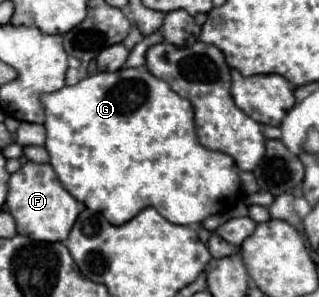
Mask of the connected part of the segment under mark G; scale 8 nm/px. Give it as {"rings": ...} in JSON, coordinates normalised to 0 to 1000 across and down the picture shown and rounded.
{"rings":[[[429,226],[429,232],[373,232],[361,246],[304,246],[285,259],[266,259],[260,273],[248,273],[241,286],[223,293],[197,293],[172,313],[141,313],[129,327],[129,347],[141,360],[141,434],[147,434],[147,481],[141,502],[154,508],[160,529],[160,556],[185,596],[185,609],[197,616],[197,630],[210,630],[210,643],[254,684],[266,684],[285,710],[310,710],[342,751],[354,758],[386,758],[398,744],[411,744],[436,710],[448,710],[455,697],[486,697],[524,744],[555,751],[555,758],[618,758],[636,737],[649,737],[655,724],[693,717],[693,704],[712,690],[712,677],[755,663],[755,616],[749,616],[749,569],[737,556],[737,535],[724,535],[718,522],[693,515],[693,508],[655,508],[643,502],[624,475],[618,475],[618,448],[611,448],[611,414],[605,414],[605,360],[586,333],[561,327],[517,273],[486,266],[455,226]]]}

